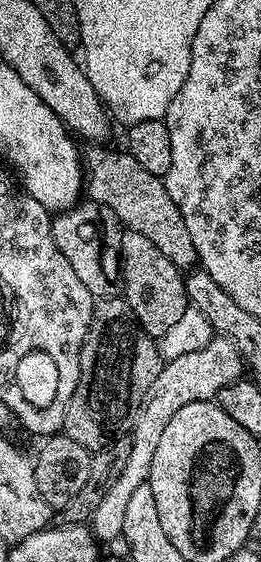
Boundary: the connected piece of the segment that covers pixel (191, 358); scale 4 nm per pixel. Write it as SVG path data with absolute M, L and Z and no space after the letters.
M212 337L203 349L195 353L185 353L185 357L168 359L157 373L157 381L145 393L142 405L129 427L131 443L127 447L125 469L113 480L110 487L103 491L101 505L92 513L89 526L95 532L96 540L118 540L122 536L125 509L132 494L142 483L148 482L151 477L153 456L157 454L157 441L161 441L161 433L165 433L165 425L169 425L169 417L177 413L185 405L193 405L193 401L211 401L215 394L225 385L244 374L245 364L235 344L226 337Z

